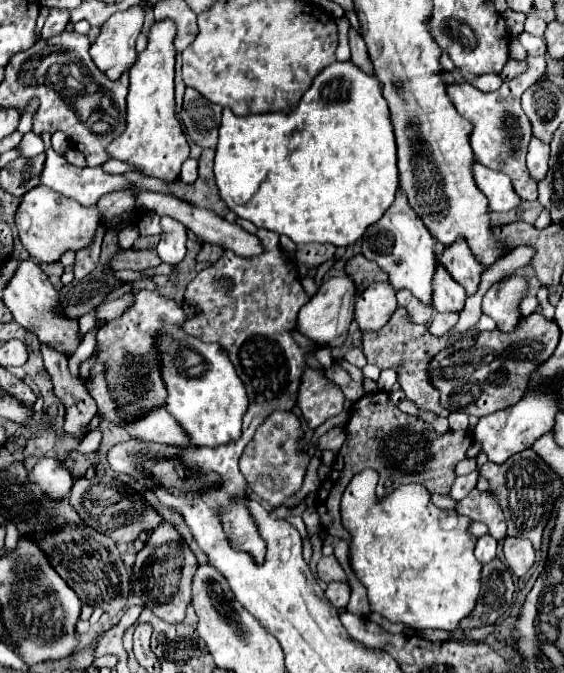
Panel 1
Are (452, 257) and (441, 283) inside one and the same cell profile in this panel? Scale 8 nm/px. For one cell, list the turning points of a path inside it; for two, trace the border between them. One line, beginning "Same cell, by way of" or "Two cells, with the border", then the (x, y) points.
Two cells, with the border (445, 246), (444, 252), (440, 257), (440, 263), (448, 270), (451, 278), (464, 287), (467, 295)

